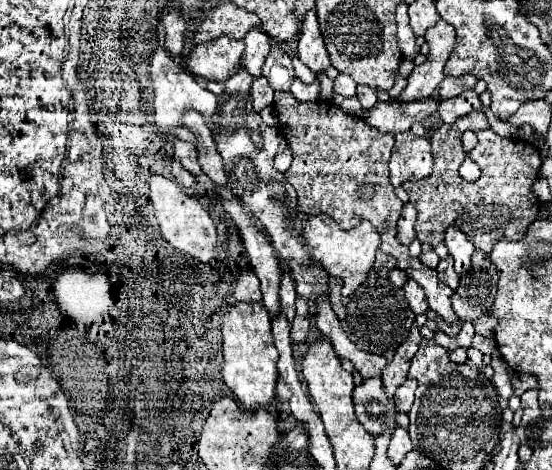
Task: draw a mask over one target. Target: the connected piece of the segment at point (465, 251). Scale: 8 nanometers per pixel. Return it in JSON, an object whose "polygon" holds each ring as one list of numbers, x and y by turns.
{"polygon":[[448,227,446,235,444,235,444,243,450,251,450,255,454,257,454,267,458,271,458,275,466,273,470,269,470,255,474,253,474,245,470,243,470,239,458,229,458,227]]}

